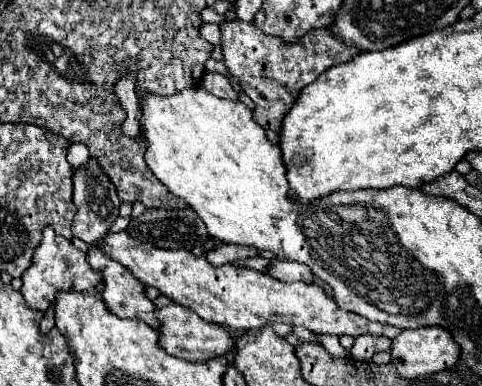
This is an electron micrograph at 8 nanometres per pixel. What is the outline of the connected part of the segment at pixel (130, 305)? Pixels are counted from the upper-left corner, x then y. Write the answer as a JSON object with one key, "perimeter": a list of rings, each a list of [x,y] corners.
{"perimeter":[[[92,246],[88,252],[88,262],[94,270],[100,270],[104,276],[102,300],[120,318],[138,318],[148,326],[158,328],[156,306],[146,296],[146,286],[138,282],[126,266],[108,258],[98,246]]]}

